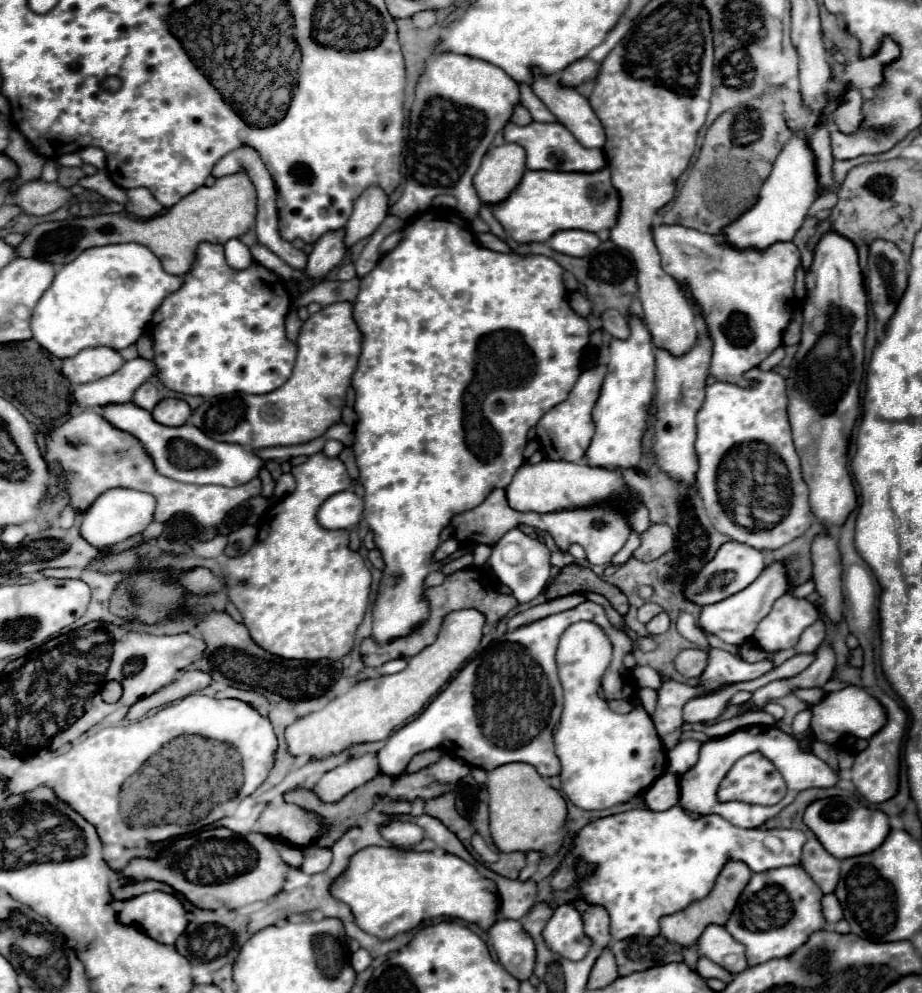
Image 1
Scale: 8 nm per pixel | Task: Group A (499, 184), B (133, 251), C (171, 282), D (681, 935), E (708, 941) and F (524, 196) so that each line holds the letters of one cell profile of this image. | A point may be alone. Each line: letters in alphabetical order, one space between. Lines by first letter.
A
B C
D
E
F

